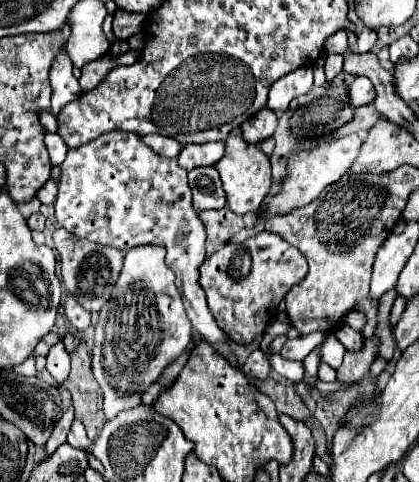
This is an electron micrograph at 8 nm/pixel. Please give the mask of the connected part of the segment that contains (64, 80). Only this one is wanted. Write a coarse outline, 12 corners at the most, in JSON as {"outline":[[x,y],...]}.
{"outline":[[66,50],[50,71],[52,114],[82,94]]}

